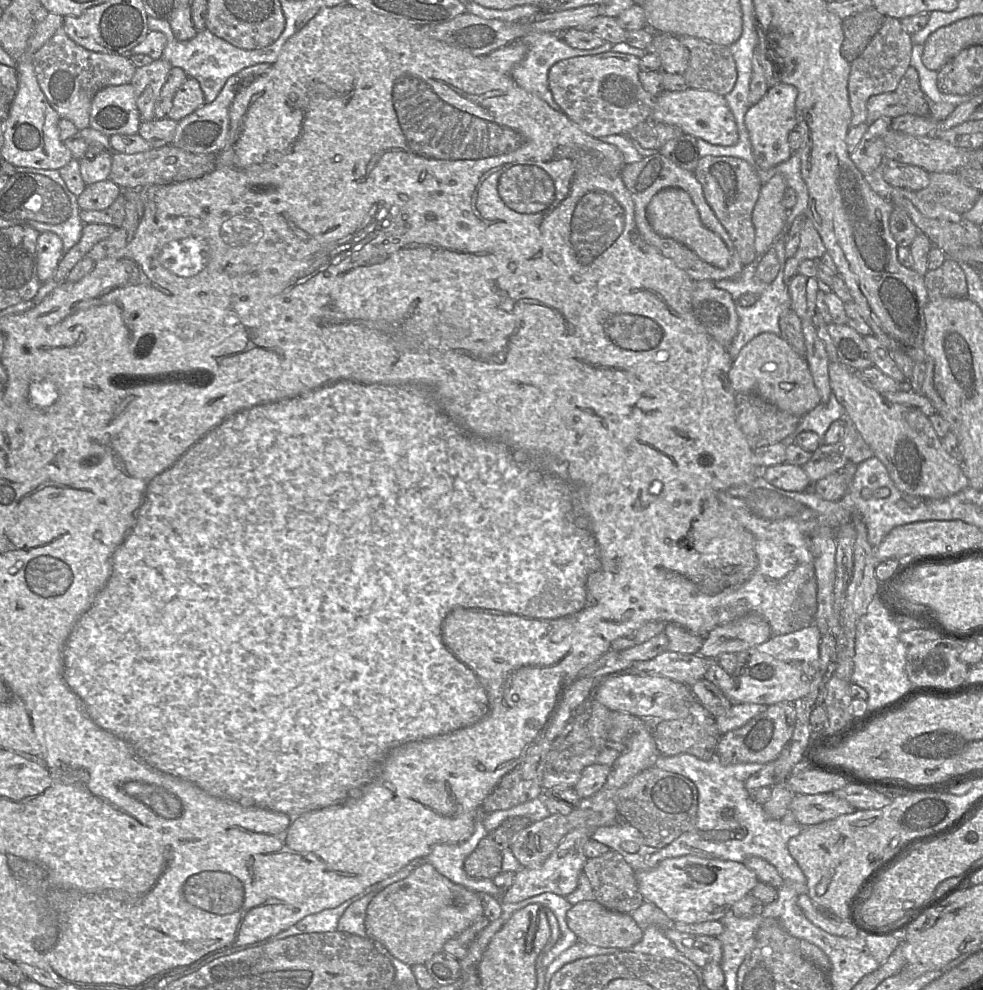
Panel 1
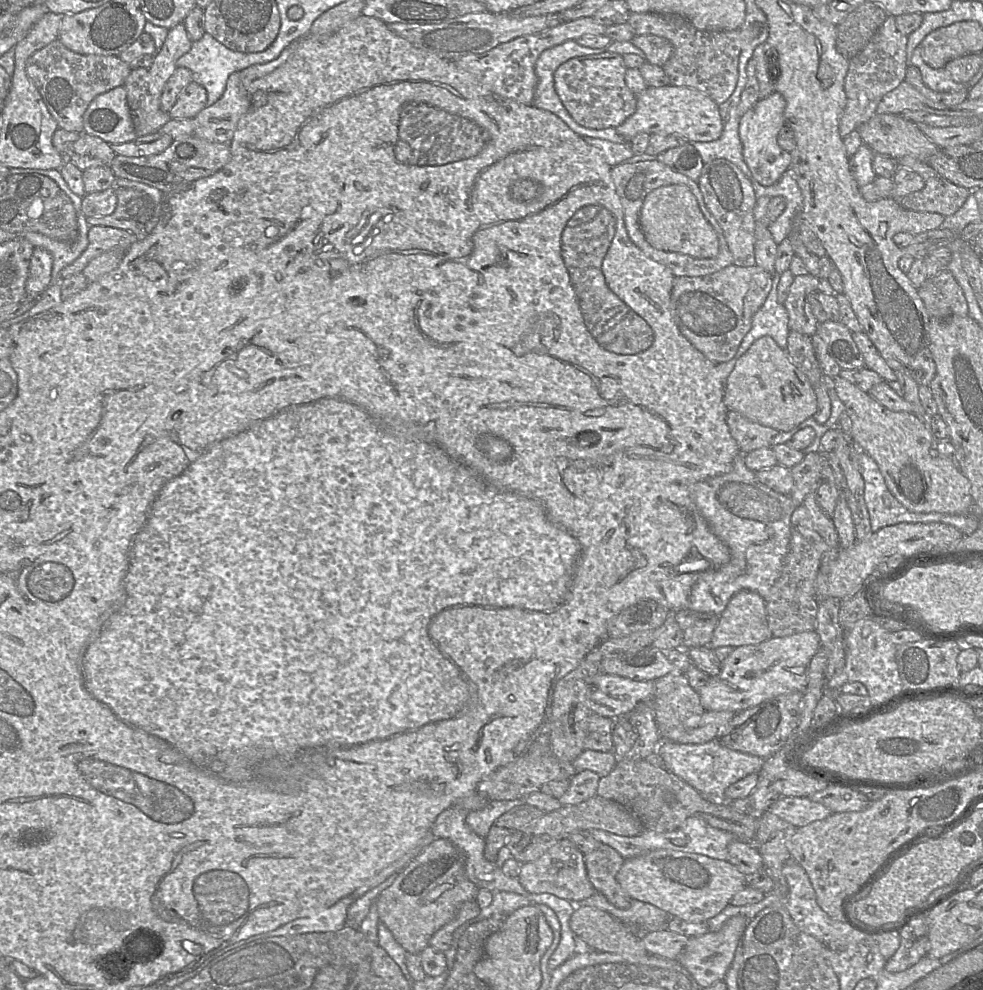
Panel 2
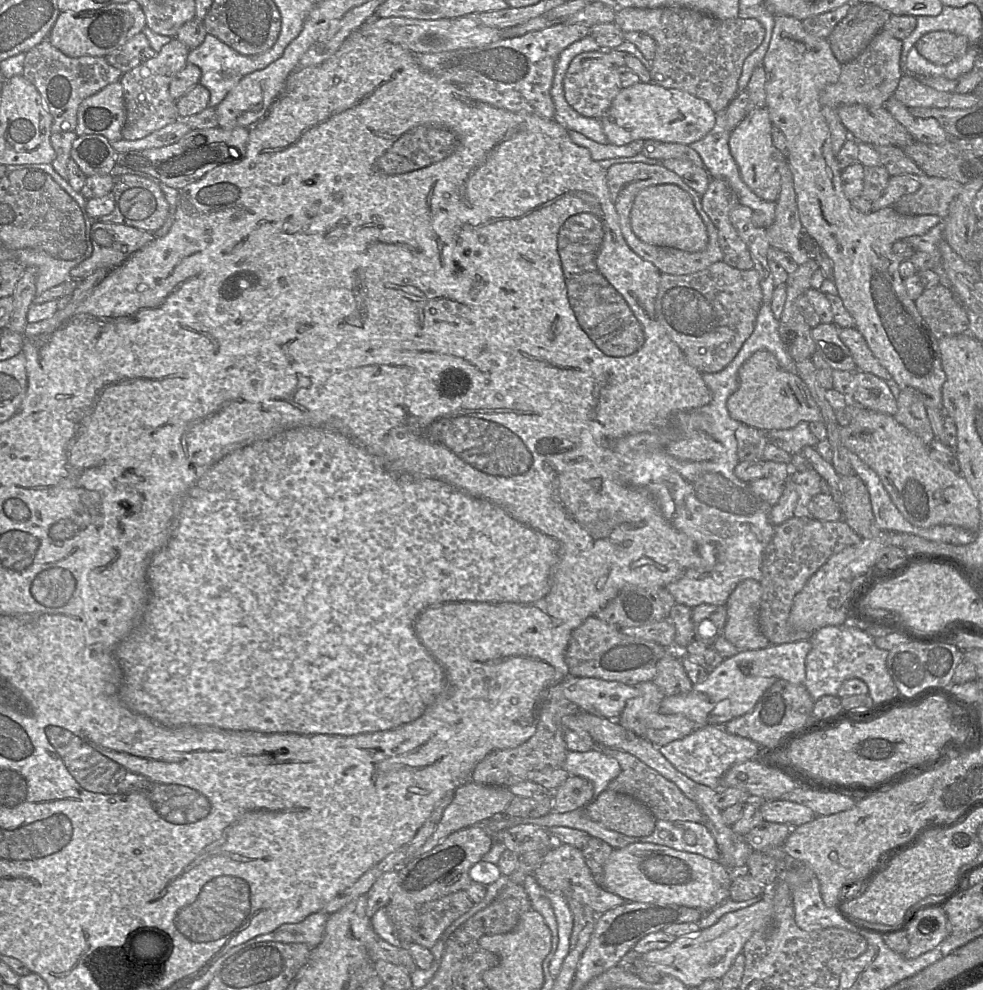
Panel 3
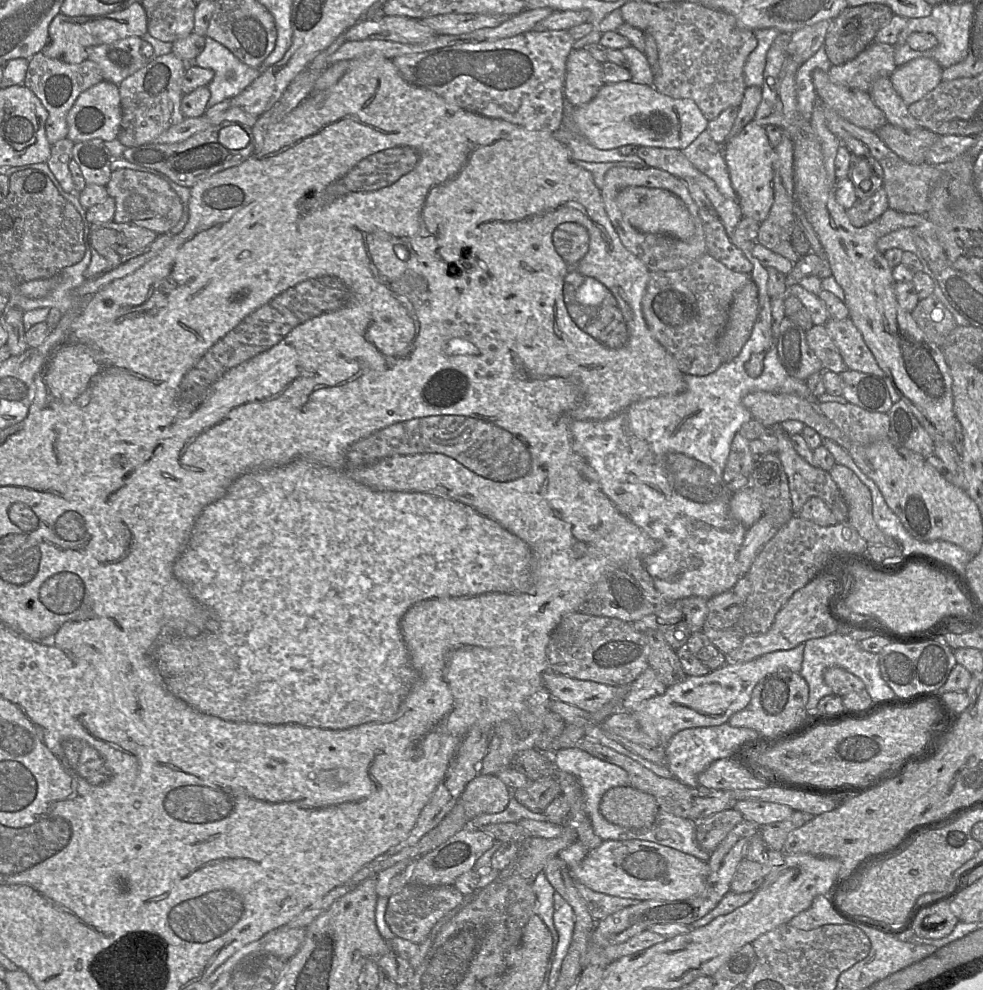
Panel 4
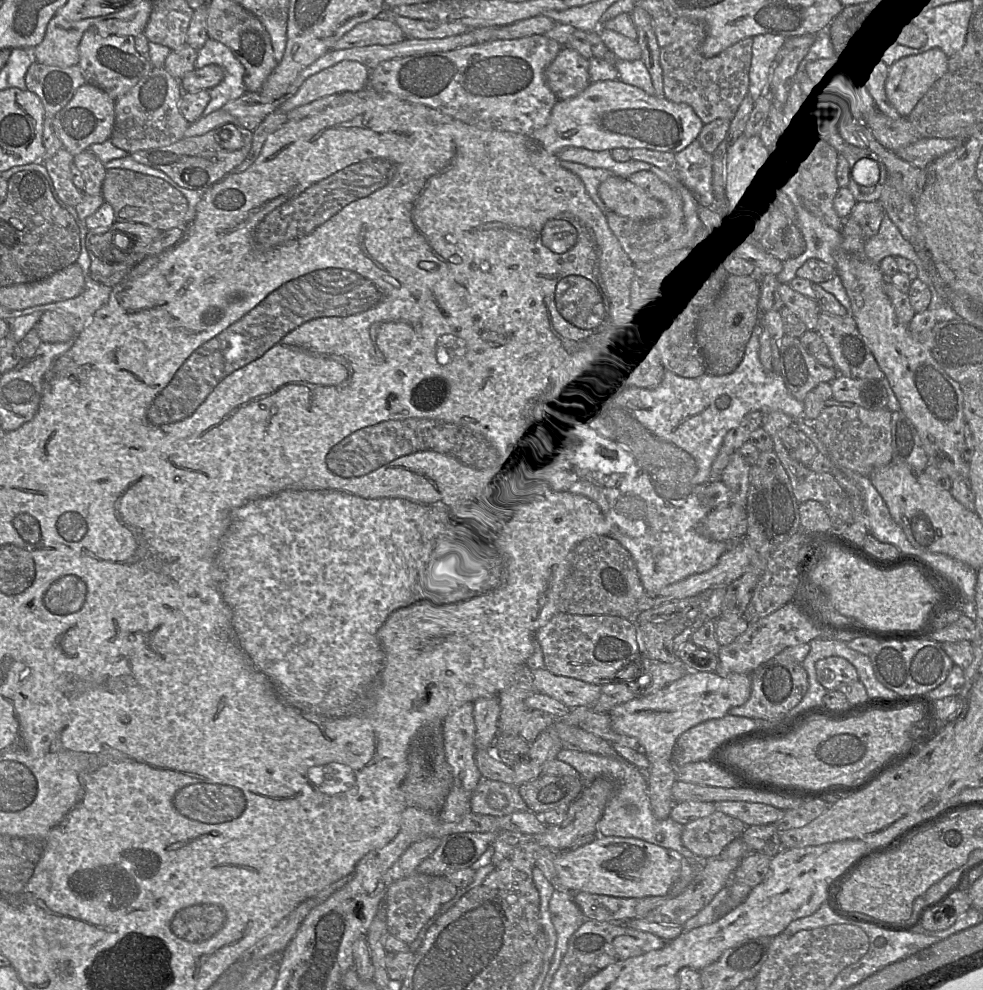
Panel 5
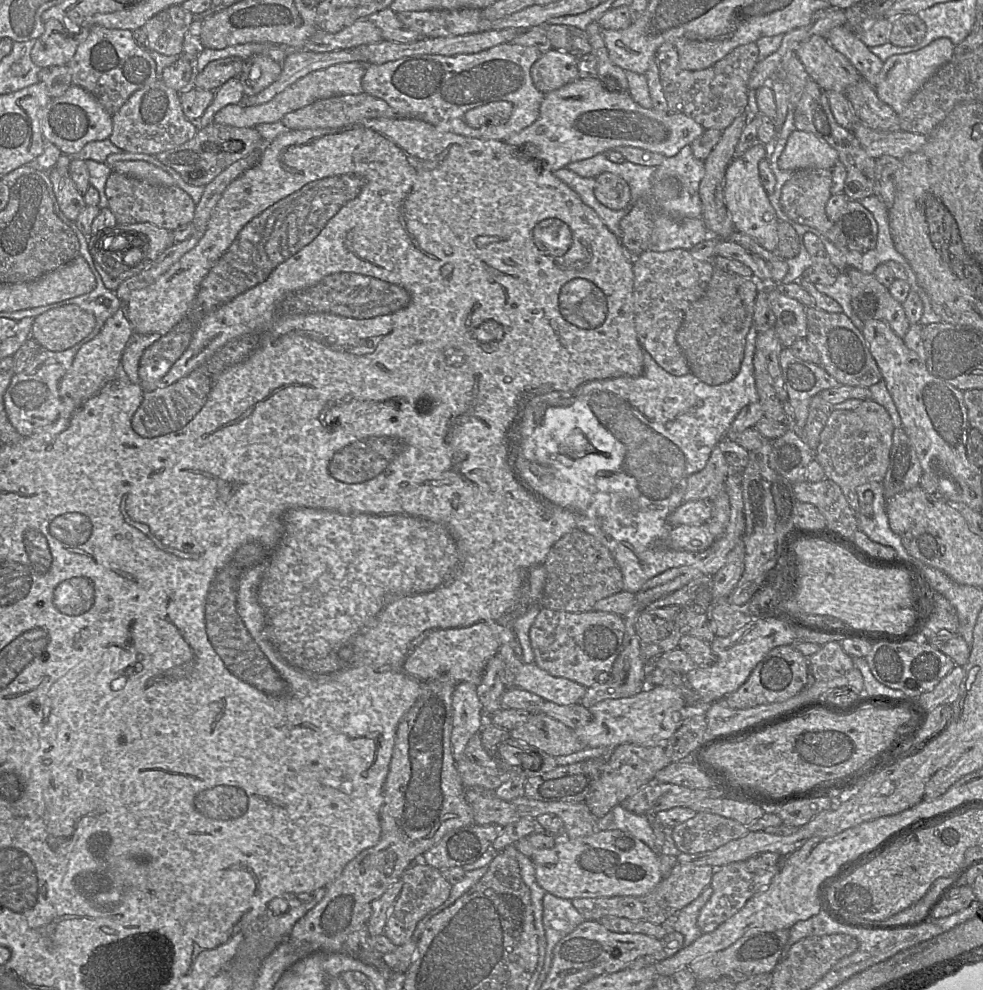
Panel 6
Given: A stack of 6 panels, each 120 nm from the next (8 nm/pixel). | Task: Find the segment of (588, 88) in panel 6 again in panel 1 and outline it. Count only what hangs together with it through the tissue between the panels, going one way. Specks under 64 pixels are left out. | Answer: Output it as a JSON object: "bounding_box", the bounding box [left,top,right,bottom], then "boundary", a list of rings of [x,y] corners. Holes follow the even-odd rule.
{"bounding_box":[649,87,739,146],"boundary":[[[689,87],[683,91],[664,90],[654,99],[649,121],[676,126],[683,133],[714,145],[732,146],[739,139],[737,124],[726,99],[712,91]]]}

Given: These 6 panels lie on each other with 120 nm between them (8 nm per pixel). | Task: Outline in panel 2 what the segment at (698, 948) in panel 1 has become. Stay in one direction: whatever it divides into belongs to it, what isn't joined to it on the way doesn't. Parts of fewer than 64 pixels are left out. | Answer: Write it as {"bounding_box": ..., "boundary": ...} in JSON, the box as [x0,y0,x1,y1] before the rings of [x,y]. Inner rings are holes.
{"bounding_box":[642,930,689,960],"boundary":[[[669,930],[650,932],[642,937],[646,951],[650,955],[678,960],[683,952],[689,937]]]}

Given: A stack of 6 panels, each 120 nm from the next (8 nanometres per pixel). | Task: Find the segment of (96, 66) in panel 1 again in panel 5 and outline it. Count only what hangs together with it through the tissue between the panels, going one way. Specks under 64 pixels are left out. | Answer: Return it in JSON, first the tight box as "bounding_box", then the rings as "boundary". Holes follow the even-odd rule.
{"bounding_box":[25,61,86,160],"boundary":[[[38,61],[30,65],[25,76],[26,89],[35,93],[45,109],[43,145],[45,160],[63,147],[52,127],[53,117],[63,109],[76,90],[86,83],[79,65],[69,67],[49,66]]]}

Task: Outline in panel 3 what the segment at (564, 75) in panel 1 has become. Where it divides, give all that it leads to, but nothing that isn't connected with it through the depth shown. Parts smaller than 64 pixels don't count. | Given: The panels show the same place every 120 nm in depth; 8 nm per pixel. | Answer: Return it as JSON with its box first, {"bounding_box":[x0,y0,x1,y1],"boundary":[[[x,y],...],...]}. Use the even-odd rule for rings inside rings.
{"bounding_box":[563,50,622,119],"boundary":[[[606,50],[582,52],[576,55],[563,79],[567,103],[582,116],[600,119],[622,89],[616,68],[608,60]]]}

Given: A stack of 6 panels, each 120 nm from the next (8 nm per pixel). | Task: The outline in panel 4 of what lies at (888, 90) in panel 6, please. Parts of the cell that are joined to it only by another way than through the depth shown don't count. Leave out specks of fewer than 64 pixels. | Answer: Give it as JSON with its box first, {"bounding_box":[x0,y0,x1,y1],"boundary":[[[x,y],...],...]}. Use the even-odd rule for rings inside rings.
{"bounding_box":[889,57,942,106],"boundary":[[[920,57],[898,66],[889,77],[897,94],[910,106],[937,87],[942,71],[934,59]]]}

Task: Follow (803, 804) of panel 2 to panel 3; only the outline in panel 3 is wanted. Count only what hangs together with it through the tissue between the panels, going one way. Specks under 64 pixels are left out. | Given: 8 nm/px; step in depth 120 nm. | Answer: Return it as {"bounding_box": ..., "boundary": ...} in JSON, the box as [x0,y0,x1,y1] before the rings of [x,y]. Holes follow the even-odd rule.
{"bounding_box":[760,800,817,828],"boundary":[[[784,800],[763,801],[760,810],[765,821],[786,824],[792,828],[811,822],[817,817],[810,808]]]}

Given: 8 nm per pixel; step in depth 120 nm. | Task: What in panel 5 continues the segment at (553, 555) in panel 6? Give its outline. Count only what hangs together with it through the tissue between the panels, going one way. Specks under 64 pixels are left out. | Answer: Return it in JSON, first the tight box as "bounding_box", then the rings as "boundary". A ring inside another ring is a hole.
{"bounding_box":[558,535,645,619],"boundary":[[[593,535],[579,542],[570,553],[570,571],[560,593],[558,612],[577,615],[614,615],[625,619],[637,611],[637,603],[645,593],[635,562],[630,553],[610,536]]]}

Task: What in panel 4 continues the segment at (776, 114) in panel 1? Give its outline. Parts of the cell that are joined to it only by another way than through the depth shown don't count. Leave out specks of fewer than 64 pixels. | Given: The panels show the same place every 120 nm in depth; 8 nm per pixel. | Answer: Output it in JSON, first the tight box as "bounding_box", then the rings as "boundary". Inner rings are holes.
{"bounding_box":[724,120,776,224],"boundary":[[[754,120],[750,121],[740,133],[726,141],[724,158],[743,217],[761,224],[767,218],[774,200],[772,181],[776,160],[775,149],[769,143],[765,128]]]}

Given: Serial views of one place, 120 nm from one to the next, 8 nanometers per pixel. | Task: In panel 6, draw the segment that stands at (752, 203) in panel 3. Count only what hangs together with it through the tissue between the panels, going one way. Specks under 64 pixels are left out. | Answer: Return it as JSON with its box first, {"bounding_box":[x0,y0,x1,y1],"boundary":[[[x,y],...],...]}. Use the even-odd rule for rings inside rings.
{"bounding_box":[648,144,705,221],"boundary":[[[690,144],[683,147],[678,154],[665,157],[665,160],[656,167],[652,177],[652,186],[648,205],[652,221],[658,218],[698,218],[702,214],[702,203],[699,195],[699,186],[705,175],[704,161],[697,159]]]}

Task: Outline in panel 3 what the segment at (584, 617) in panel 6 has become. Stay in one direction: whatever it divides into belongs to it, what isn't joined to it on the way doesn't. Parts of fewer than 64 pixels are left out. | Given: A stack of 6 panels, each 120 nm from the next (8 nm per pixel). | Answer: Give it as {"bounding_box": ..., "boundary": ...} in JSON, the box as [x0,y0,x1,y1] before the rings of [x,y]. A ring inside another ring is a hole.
{"bounding_box":[565,616,668,686],"boundary":[[[590,616],[571,632],[565,662],[568,677],[593,677],[637,686],[653,681],[658,661],[668,652],[659,643],[625,635],[617,626]]]}

